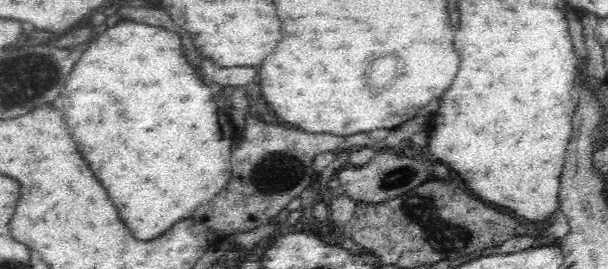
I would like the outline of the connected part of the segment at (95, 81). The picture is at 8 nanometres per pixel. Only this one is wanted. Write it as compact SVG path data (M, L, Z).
M125 21L107 29L73 67L65 91L57 99L57 109L81 155L85 155L91 171L109 191L135 239L157 239L171 225L193 215L199 205L211 201L229 181L231 139L235 136L227 130L213 95L209 85L199 81L187 65L183 51L179 51L179 37L145 23Z

